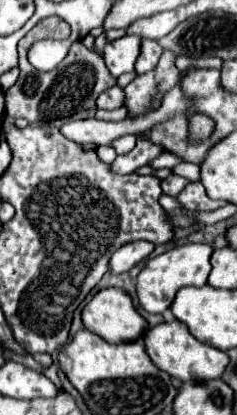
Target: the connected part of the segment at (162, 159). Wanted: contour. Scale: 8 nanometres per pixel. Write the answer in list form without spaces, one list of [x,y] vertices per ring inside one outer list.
[[[161,154],[161,156],[157,156],[153,162],[151,162],[151,166],[153,168],[175,168],[177,164],[181,164],[183,160],[181,158],[175,158],[175,154]]]

